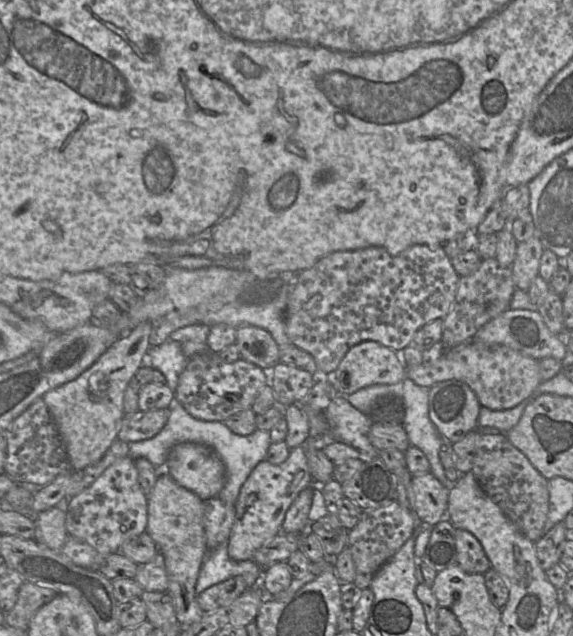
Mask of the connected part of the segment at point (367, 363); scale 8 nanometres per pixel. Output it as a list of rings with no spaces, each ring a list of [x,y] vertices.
[[[365,340],[351,347],[340,361],[337,369],[327,374],[328,381],[332,383],[337,393],[345,396],[370,385],[399,384],[405,377],[406,365],[399,361],[395,351],[372,340]]]

